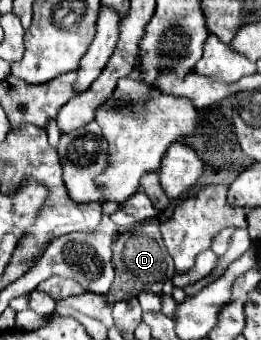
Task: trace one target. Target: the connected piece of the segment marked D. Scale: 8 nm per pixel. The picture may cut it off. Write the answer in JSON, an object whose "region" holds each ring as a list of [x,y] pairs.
{"region":[[[121,233],[119,239],[113,243],[113,267],[115,267],[115,279],[107,293],[107,301],[113,305],[121,299],[137,297],[141,291],[153,291],[161,293],[163,283],[171,281],[175,275],[175,269],[171,265],[171,257],[163,243],[159,243],[151,235],[139,235],[139,233]]]}

